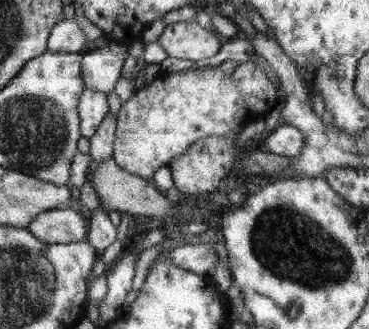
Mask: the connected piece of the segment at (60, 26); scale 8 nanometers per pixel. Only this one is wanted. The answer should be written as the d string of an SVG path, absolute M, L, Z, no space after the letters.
M63 19L51 30L47 42L47 51L60 53L79 53L87 45L87 38L75 19Z

